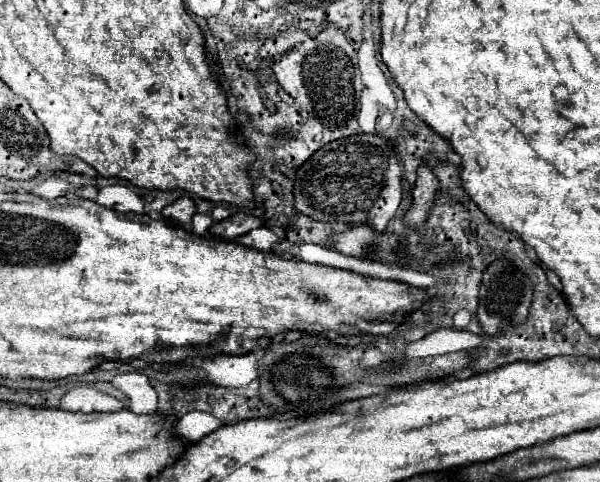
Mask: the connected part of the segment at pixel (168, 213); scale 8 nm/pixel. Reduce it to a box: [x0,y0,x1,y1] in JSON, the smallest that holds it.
[162,196,196,228]

